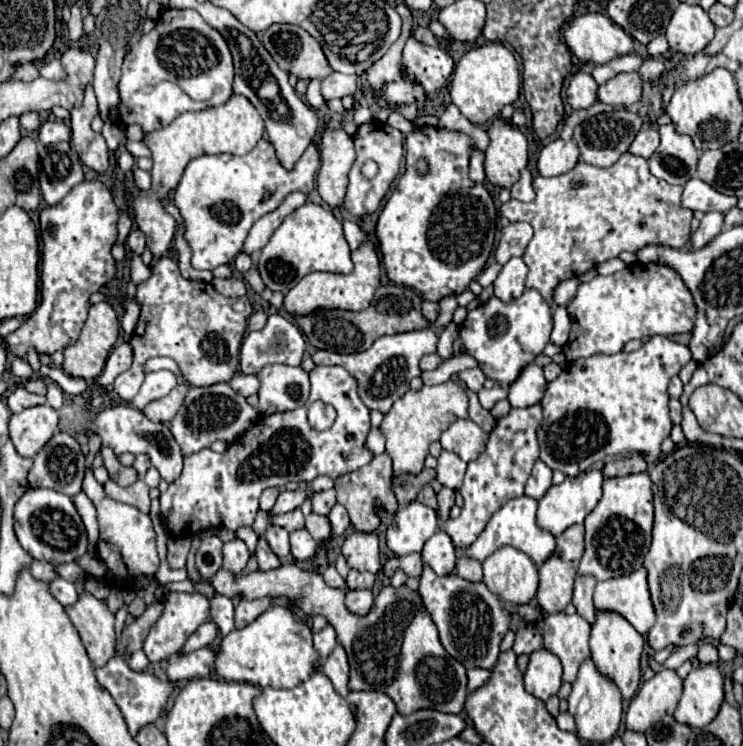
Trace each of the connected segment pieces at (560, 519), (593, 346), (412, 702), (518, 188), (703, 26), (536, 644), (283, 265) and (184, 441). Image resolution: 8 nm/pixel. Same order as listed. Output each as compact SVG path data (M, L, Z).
M593 470L593 472L587 472L587 474L579 474L575 478L565 478L561 484L551 486L547 490L547 494L539 500L539 508L537 508L539 528L547 530L553 536L559 536L569 526L583 522L585 516L597 506L597 502L601 498L601 484L603 484L601 470Z
M635 262L611 276L597 276L583 282L567 306L567 312L571 318L571 334L563 354L567 360L577 360L599 352L615 354L633 338L691 332L695 302L673 268Z
M201 536L193 538L193 548L187 558L187 574L193 582L209 582L215 592L227 598L287 598L287 596L303 596L303 604L299 608L307 616L321 614L337 632L337 642L345 648L351 664L349 674L349 690L357 690L357 680L361 680L361 690L379 690L385 692L397 706L401 716L407 716L421 708L439 710L445 714L461 714L467 692L467 676L465 666L451 658L439 642L437 628L423 606L419 592L409 590L407 586L391 588L387 586L387 596L379 594L375 604L367 616L355 616L347 612L343 602L343 590L327 588L319 572L311 572L291 566L279 566L275 570L255 570L251 574L233 574L227 570L219 570L215 576L205 578L195 568L195 550Z
M527 168L521 172L521 180L511 188L511 196L515 200L521 200L521 202L531 202L535 198L533 176L531 176L531 172Z
M679 4L665 34L671 50L681 54L699 54L713 40L715 24L703 8Z
M525 626L515 632L515 644L513 652L519 654L531 654L533 650L539 650L543 646L543 638L535 626Z
M305 202L293 214L289 214L281 226L273 232L267 246L259 256L259 274L267 288L289 292L303 276L311 272L335 272L335 274L351 274L351 248L345 240L341 222L319 204Z
M213 384L207 388L189 388L189 394L171 420L171 434L177 440L181 454L191 456L207 446L211 446L215 440L225 440L231 444L237 436L241 436L247 428L253 426L257 420L257 410L247 404L243 396L239 396L229 384Z

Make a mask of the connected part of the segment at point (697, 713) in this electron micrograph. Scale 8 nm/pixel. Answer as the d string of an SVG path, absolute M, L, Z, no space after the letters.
M717 666L695 668L683 682L683 696L673 716L679 724L701 728L717 716L723 698L723 674Z

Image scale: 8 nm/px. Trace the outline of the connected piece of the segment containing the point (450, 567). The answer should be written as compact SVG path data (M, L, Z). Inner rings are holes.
M437 530L425 542L425 546L421 550L421 558L423 558L423 564L433 568L433 572L437 576L449 576L455 570L455 562L457 562L455 546L443 530Z

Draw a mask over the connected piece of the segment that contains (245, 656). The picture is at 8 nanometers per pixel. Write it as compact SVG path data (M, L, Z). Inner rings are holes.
M273 604L249 626L241 630L235 628L223 636L215 658L215 670L221 678L249 682L261 688L295 688L317 668L319 660L313 650L311 630L287 606L281 604Z

